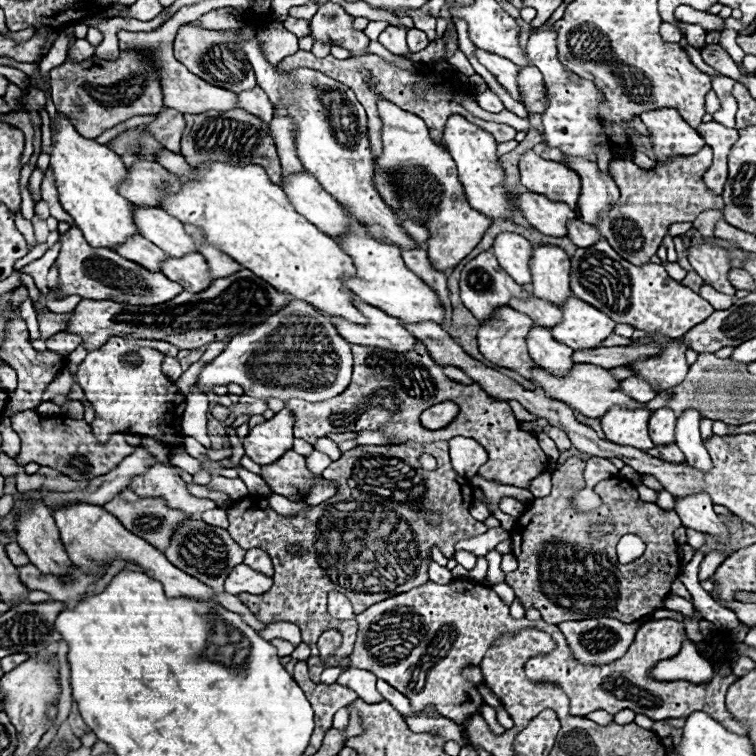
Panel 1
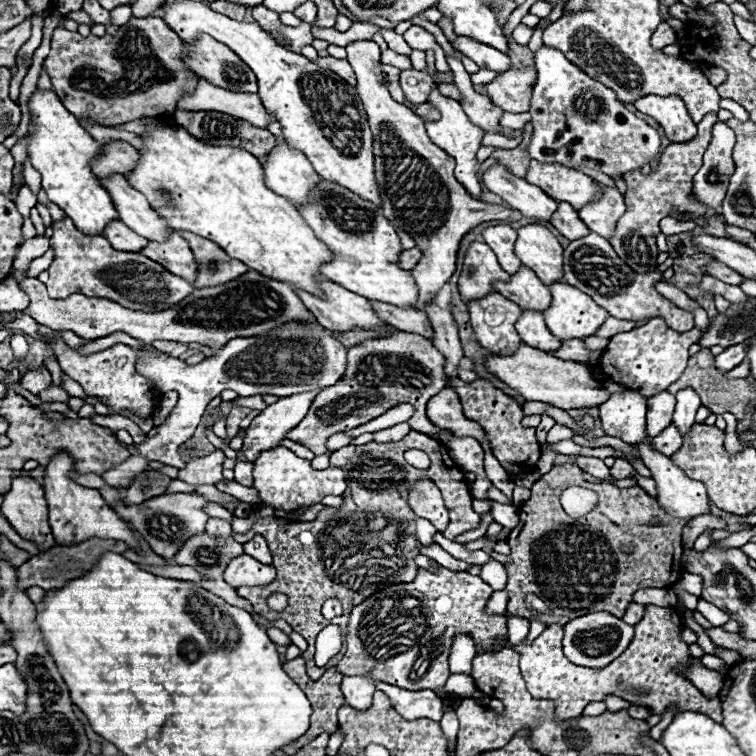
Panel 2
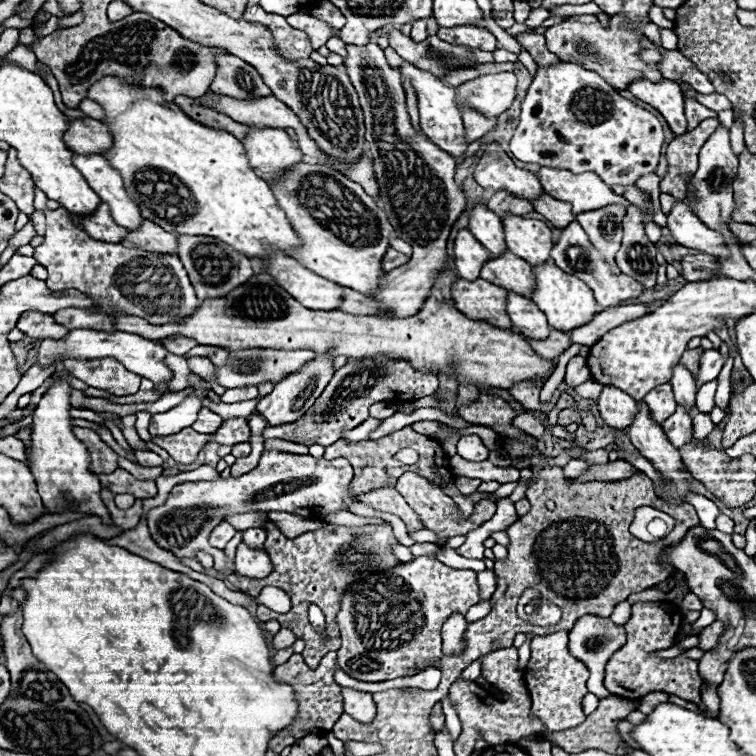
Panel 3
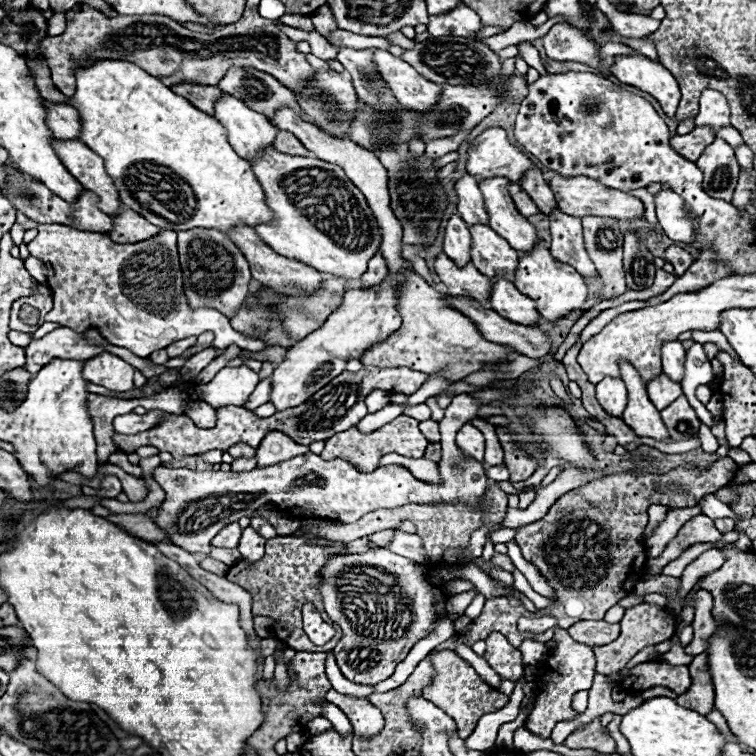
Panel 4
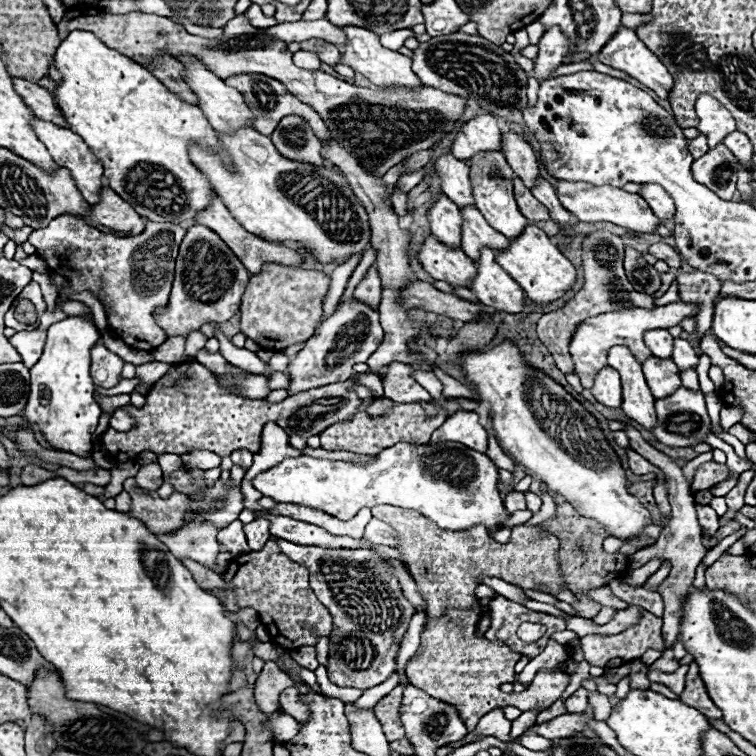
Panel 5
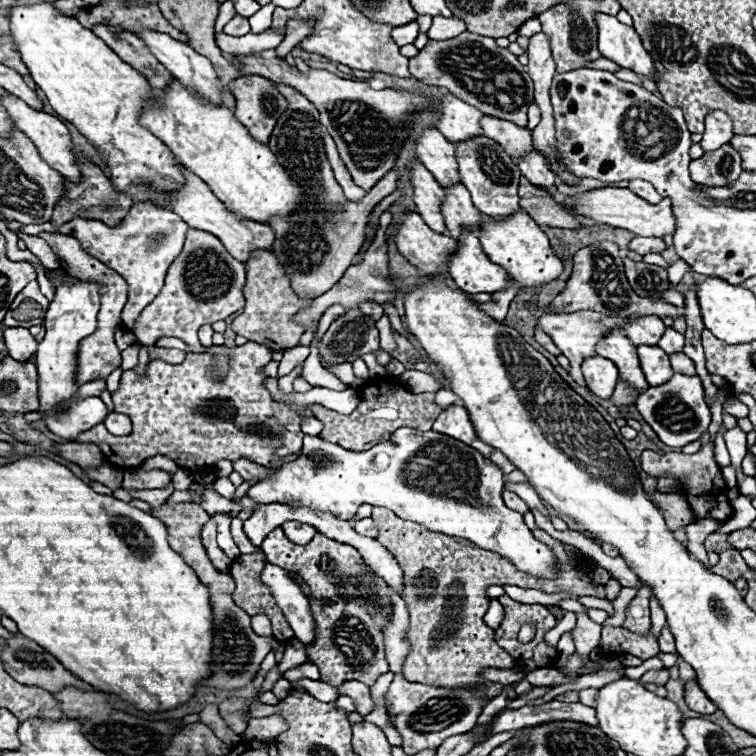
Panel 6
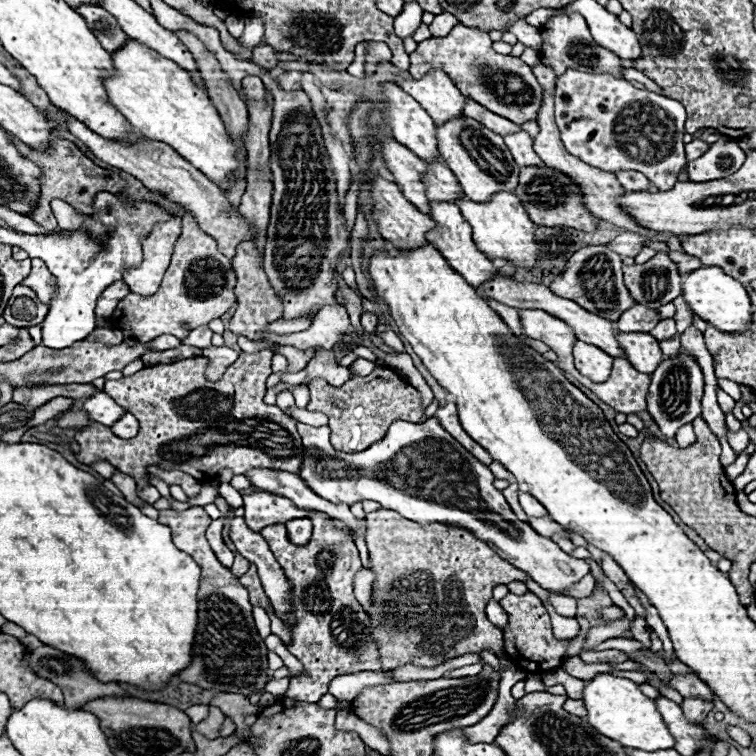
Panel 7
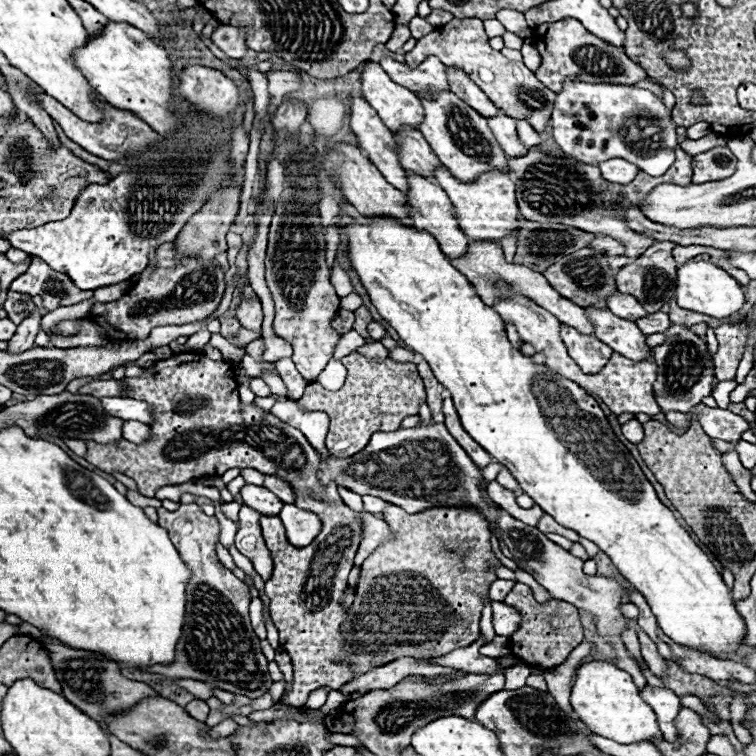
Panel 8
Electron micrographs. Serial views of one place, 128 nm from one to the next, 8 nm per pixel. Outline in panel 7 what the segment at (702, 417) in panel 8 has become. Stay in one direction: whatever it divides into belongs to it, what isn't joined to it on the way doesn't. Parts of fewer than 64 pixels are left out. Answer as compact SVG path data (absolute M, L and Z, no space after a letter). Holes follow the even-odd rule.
M726 428L726 440L730 442L730 446L732 446L736 452L742 452L742 450L748 446L748 442L750 442L748 432L746 432L744 428L740 428L738 432L730 432L730 430Z

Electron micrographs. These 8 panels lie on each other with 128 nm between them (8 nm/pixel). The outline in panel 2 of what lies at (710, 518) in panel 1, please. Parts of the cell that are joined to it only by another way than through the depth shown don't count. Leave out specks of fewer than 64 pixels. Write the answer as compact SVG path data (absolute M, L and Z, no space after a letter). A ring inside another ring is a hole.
M644 438L640 444L638 444L638 452L640 452L640 458L642 462L648 466L652 478L656 480L656 490L658 490L658 504L664 506L664 510L668 510L670 516L676 516L676 518L694 518L694 516L700 516L700 514L710 514L710 506L708 506L708 494L706 494L706 488L702 482L698 480L692 480L684 474L684 470L680 470L670 456L664 456L660 454L658 450L652 448L652 438Z

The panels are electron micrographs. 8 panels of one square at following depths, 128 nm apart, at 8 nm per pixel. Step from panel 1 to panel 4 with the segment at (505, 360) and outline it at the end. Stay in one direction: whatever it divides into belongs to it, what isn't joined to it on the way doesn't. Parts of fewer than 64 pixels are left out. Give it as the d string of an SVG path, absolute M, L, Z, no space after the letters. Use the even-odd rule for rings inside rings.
M440 252L434 258L434 272L448 286L448 294L476 298L488 306L488 276L480 274L472 262L460 268L444 252Z

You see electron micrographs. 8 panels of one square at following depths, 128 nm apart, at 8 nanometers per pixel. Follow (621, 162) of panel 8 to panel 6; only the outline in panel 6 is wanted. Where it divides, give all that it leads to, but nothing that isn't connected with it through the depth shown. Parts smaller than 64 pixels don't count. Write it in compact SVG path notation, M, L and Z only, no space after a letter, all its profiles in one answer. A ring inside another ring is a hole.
M630 180L630 182L628 182L628 188L630 188L634 194L638 194L640 198L648 200L648 202L660 202L660 198L662 198L662 196L654 190L654 186L648 184L646 180Z

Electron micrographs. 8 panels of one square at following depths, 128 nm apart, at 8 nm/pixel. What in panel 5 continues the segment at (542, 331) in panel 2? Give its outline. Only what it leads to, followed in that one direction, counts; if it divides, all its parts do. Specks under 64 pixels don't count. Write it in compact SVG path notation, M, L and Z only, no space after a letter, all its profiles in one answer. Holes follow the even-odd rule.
M480 248L476 264L476 276L470 282L470 290L484 306L492 306L502 312L522 312L524 290L494 262L492 248Z

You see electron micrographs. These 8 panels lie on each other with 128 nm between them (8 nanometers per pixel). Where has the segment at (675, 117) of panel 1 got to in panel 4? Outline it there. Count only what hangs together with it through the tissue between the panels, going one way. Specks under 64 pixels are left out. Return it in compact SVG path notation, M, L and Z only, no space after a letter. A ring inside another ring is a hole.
M644 54L616 56L610 72L620 82L652 94L668 116L676 116L676 106L680 102L678 82L660 62L654 62Z

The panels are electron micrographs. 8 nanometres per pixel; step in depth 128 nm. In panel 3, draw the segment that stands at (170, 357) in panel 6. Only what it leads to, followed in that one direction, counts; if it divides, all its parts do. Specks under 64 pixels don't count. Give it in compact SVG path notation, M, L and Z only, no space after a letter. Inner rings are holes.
M176 338L176 340L164 340L164 348L166 348L168 352L172 352L172 354L178 354L178 356L186 354L186 352L188 352L190 348L194 348L196 344L198 344L198 342L196 342L196 340L192 340L192 338Z

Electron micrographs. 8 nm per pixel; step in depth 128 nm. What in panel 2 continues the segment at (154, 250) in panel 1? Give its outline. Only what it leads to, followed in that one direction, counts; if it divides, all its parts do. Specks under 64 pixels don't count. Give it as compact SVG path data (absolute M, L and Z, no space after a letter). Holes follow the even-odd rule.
M112 220L106 226L104 238L110 242L112 248L124 252L140 252L140 246L144 246L146 242L146 238L140 238L136 232L128 230L128 226L124 226L120 220Z

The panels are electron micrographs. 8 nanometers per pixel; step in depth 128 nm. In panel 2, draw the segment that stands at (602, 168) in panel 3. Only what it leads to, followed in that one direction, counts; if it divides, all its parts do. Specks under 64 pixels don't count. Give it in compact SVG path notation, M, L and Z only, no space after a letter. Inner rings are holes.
M542 46L536 56L536 84L532 88L532 100L530 100L530 124L532 124L532 138L526 146L526 154L530 160L546 162L546 164L562 164L566 168L578 170L578 168L594 168L608 176L622 176L626 172L640 170L644 164L650 164L660 154L660 134L656 128L646 124L642 118L632 114L618 98L616 94L600 84L598 80L584 74L580 68L576 68L562 52Z

